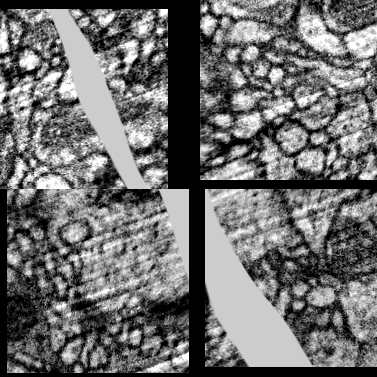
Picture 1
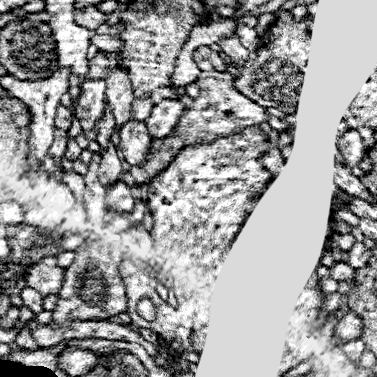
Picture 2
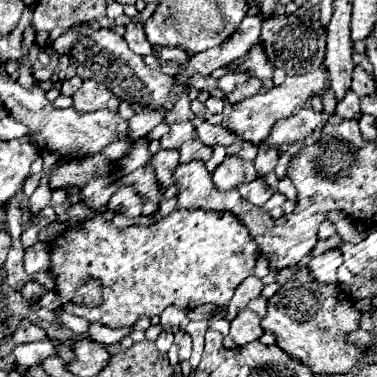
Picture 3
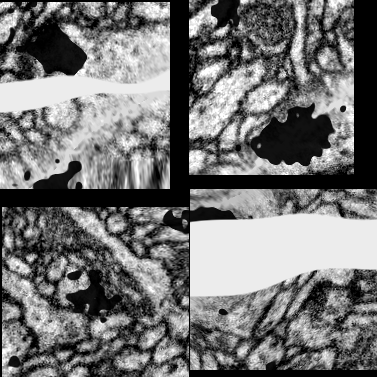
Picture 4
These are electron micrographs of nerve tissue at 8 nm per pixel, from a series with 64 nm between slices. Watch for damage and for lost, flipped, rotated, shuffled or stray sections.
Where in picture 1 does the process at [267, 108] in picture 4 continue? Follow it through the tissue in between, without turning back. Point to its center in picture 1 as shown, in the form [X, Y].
[314, 118]

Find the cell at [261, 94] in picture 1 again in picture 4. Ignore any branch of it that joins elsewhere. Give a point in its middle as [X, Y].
[150, 338]

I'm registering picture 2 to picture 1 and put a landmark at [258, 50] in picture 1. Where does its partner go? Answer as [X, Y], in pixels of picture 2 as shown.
[57, 149]

